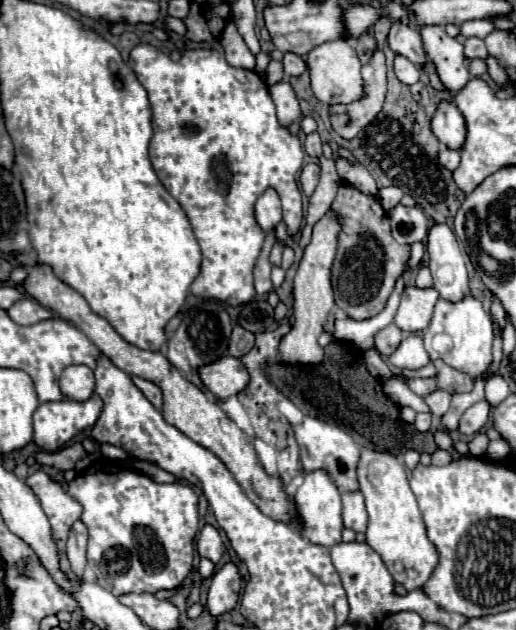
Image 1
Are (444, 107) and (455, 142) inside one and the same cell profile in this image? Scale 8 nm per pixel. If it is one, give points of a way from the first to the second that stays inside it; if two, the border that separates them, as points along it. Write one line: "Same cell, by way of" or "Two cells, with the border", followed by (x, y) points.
Same cell, by way of (451, 112)

